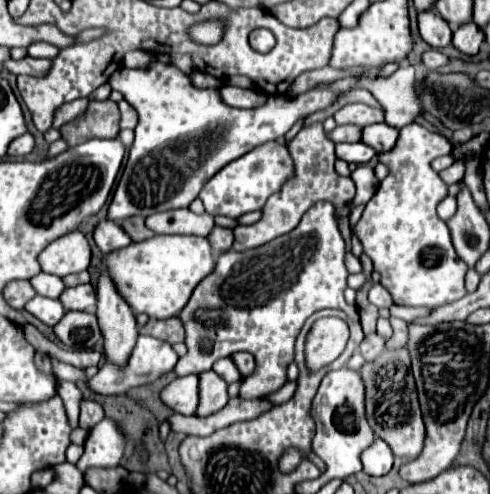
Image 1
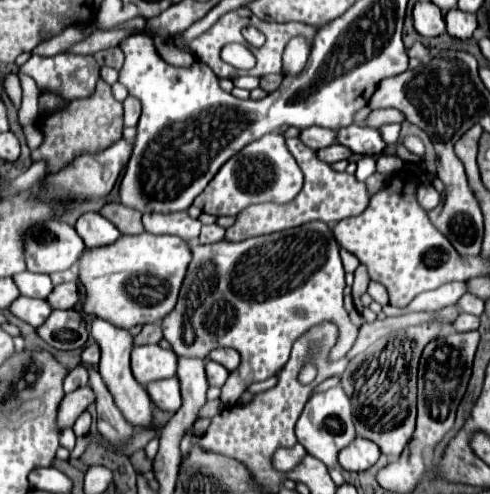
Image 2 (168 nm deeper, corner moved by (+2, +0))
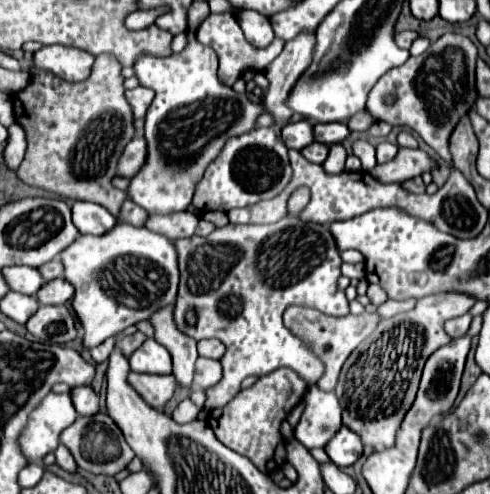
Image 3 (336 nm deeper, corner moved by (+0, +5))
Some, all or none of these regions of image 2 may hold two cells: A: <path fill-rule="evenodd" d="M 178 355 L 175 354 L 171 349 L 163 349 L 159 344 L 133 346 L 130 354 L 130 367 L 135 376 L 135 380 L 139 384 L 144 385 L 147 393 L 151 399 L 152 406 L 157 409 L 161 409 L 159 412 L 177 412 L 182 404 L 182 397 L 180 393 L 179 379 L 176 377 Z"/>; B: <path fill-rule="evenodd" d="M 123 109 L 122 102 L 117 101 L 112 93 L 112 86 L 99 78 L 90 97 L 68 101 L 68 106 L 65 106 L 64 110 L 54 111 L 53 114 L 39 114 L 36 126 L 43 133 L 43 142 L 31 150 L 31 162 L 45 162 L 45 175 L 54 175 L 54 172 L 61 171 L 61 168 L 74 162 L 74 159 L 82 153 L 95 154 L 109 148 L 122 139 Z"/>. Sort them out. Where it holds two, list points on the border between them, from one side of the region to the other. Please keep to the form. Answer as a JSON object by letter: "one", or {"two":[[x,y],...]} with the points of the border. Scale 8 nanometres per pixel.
{"A":{"two":[[175,376],[152,380],[144,385]]},"B":"one"}

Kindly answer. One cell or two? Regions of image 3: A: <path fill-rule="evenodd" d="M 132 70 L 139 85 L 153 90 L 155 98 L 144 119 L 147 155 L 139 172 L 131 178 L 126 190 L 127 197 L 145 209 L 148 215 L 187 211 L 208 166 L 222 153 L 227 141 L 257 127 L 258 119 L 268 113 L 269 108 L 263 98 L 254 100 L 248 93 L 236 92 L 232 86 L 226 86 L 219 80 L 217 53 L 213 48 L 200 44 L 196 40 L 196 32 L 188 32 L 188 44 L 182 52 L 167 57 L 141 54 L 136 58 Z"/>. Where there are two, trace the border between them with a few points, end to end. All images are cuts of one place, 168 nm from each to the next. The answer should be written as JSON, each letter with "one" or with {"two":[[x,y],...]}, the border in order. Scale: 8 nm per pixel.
{"A":"one"}

